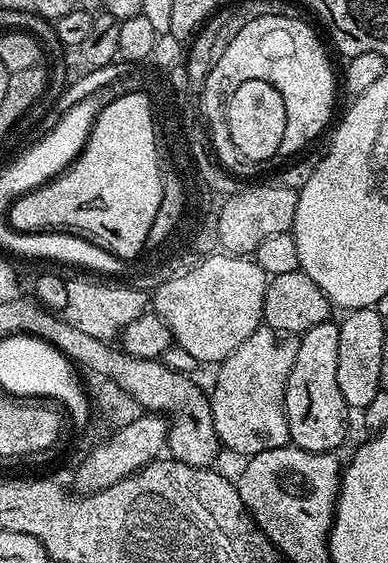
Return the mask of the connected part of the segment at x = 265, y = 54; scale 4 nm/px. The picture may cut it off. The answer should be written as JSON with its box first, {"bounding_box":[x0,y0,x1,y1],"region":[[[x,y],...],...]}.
{"bounding_box":[201,16,338,141],"region":[[[256,16],[253,20],[252,17],[245,19],[238,34],[234,34],[230,46],[226,46],[222,58],[218,58],[214,74],[209,74],[205,82],[208,90],[202,90],[201,94],[206,94],[206,98],[210,94],[210,102],[218,104],[216,94],[220,90],[216,88],[220,84],[216,78],[220,76],[222,94],[239,88],[242,82],[270,82],[270,86],[282,94],[284,104],[304,104],[304,136],[315,141],[319,132],[329,127],[328,119],[336,104],[336,88],[338,92],[338,76],[332,73],[332,64],[328,61],[329,49],[325,41],[321,40],[306,21],[295,20],[292,16]]]}

